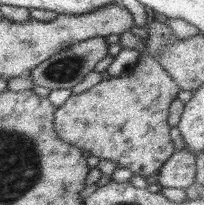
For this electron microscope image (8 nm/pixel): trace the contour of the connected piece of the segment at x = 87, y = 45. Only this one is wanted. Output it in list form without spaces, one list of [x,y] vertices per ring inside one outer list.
[[[104,36],[75,42],[31,69],[29,78],[34,85],[49,90],[71,89],[78,85],[88,72],[94,71],[94,66],[108,54],[108,47],[110,45]]]

